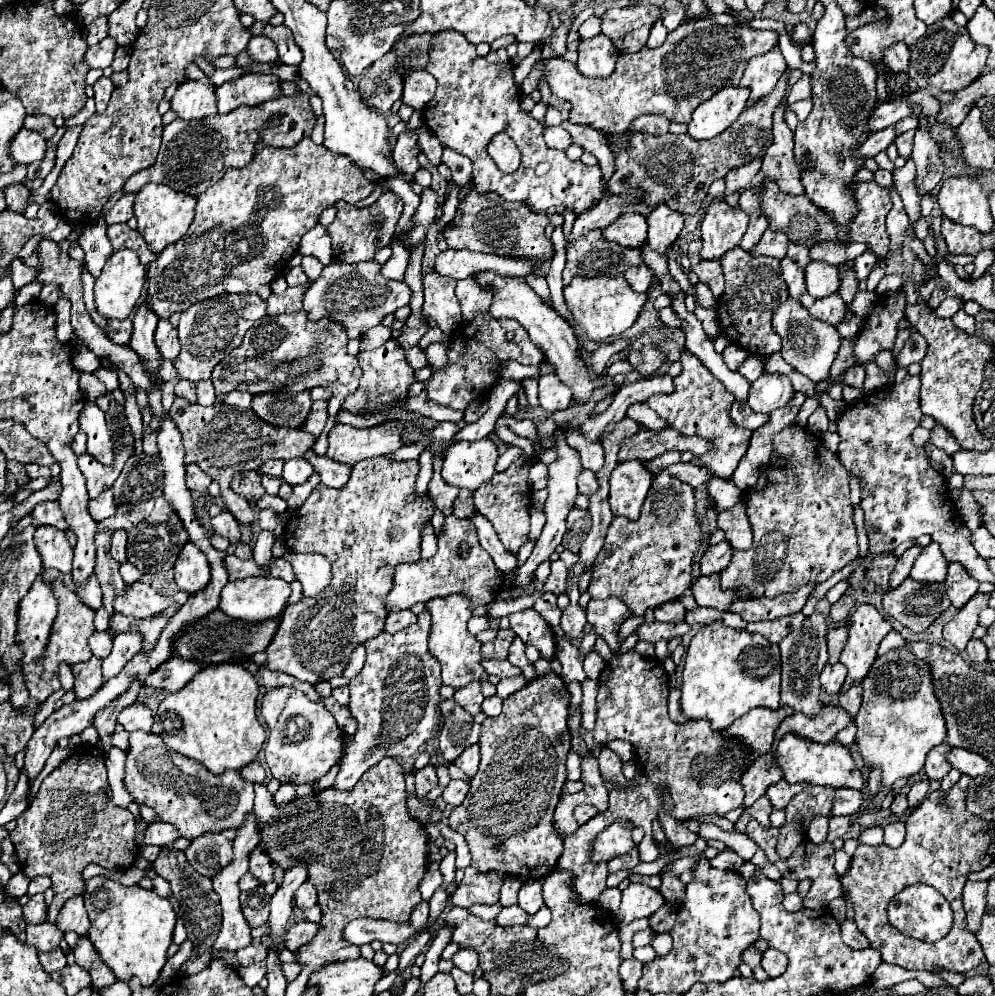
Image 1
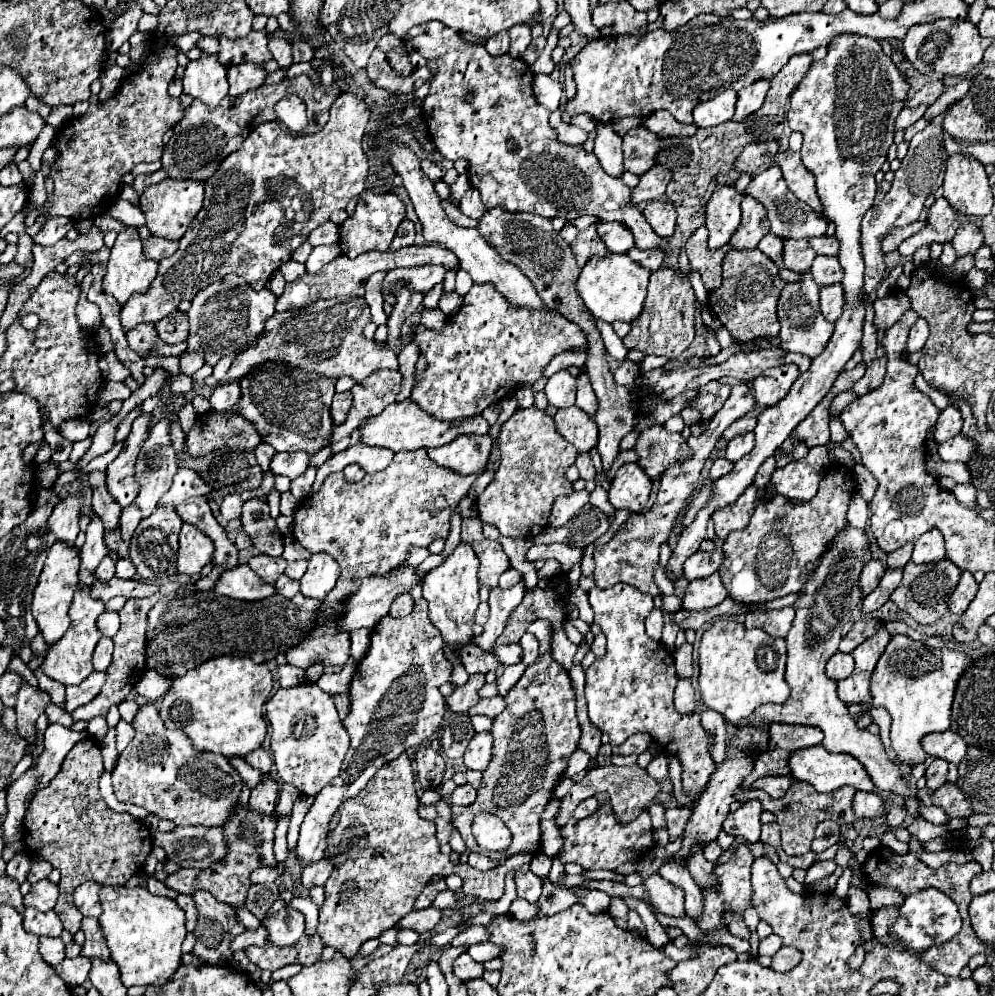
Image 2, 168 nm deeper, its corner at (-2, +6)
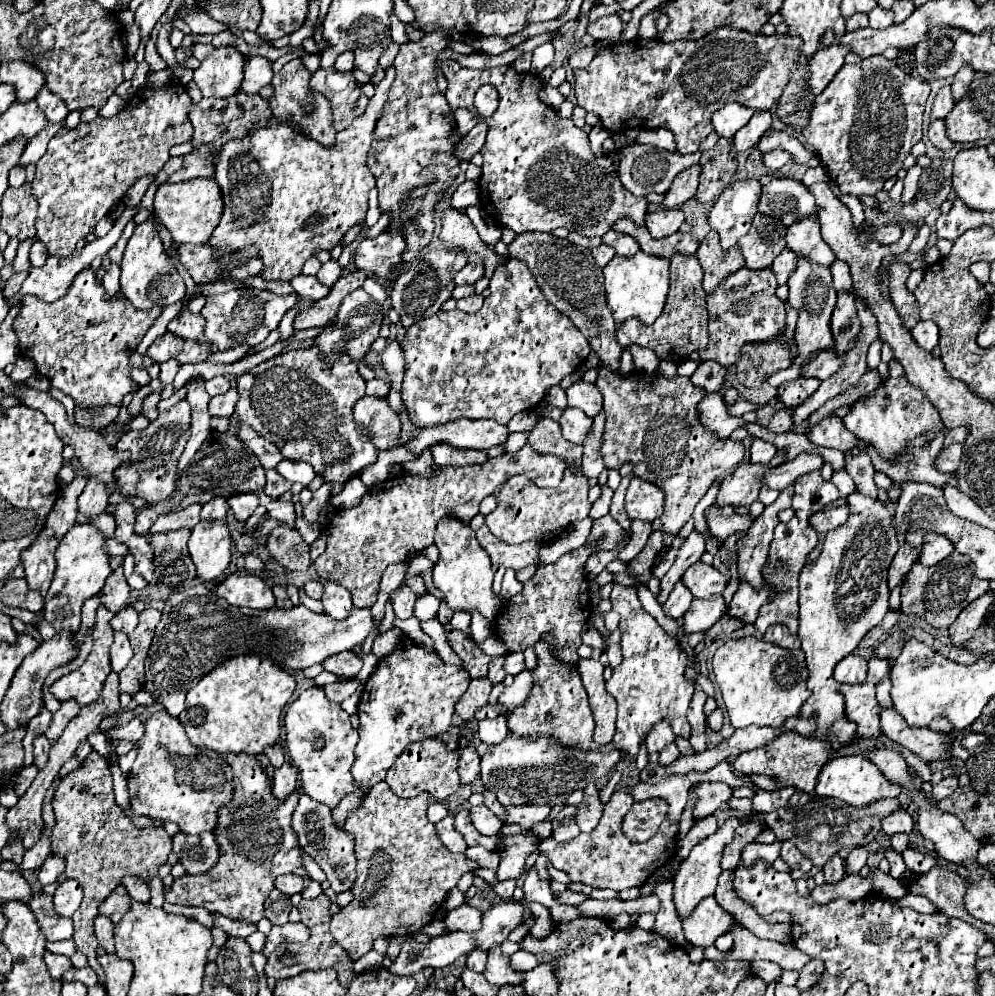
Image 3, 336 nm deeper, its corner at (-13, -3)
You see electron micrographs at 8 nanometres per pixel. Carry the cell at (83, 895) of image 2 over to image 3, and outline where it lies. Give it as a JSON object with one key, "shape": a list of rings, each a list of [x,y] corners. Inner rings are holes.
{"shape":[[[117,886],[101,904],[99,904],[99,914],[111,918],[113,924],[117,924],[121,920],[121,916],[129,910],[129,894],[125,890],[125,886]]]}

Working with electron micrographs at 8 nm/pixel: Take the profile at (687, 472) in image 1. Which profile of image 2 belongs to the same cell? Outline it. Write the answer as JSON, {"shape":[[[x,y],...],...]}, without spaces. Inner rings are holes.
{"shape":[[[716,459],[710,469],[710,477],[722,477],[722,475],[730,473],[732,469],[734,469],[734,463],[730,463],[728,459]]]}

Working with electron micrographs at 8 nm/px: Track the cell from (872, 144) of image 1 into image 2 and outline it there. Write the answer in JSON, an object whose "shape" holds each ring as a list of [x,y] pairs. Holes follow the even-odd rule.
{"shape":[[[904,107],[904,111],[898,115],[898,121],[896,121],[896,131],[900,131],[900,129],[906,129],[906,127],[910,127],[912,123],[916,123],[918,119],[922,119],[924,117],[924,113],[926,113],[926,109],[928,107]]]}

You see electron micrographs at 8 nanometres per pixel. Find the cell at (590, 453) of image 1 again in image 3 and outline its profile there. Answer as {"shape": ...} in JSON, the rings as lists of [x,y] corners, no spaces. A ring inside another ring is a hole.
{"shape":[[[565,408],[559,424],[561,424],[561,430],[563,430],[563,438],[565,440],[569,440],[573,444],[583,444],[583,440],[591,432],[593,418],[585,416],[581,410]]]}

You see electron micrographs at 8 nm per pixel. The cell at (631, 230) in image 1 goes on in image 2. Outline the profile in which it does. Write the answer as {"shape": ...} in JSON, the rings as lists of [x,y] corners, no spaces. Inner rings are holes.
{"shape":[[[598,223],[598,235],[612,253],[628,253],[634,247],[634,237],[622,223]]]}

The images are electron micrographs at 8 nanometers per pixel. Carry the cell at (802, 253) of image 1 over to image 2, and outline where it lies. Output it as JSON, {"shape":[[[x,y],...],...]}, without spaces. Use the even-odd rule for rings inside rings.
{"shape":[[[836,235],[814,237],[814,239],[810,239],[810,245],[818,255],[838,255],[838,239],[836,239]]]}

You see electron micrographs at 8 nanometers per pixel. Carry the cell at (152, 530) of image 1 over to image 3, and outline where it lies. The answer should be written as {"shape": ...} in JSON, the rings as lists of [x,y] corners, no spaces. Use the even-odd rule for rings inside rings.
{"shape":[[[179,528],[149,536],[153,546],[155,580],[171,592],[183,592],[195,584],[195,566],[187,554],[189,530]]]}

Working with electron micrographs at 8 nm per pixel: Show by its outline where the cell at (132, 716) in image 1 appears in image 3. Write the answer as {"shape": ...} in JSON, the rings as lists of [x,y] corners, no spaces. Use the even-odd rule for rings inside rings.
{"shape":[[[133,718],[129,724],[125,724],[125,726],[121,726],[121,728],[112,728],[102,732],[111,737],[114,747],[116,747],[119,740],[139,742],[141,736],[143,736],[143,732],[145,732],[145,724],[143,724],[139,718]]]}

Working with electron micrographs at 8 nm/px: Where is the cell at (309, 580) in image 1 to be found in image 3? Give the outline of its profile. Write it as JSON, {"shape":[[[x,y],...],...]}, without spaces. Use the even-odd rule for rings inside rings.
{"shape":[[[325,580],[323,582],[323,596],[321,602],[325,606],[325,612],[337,620],[345,618],[349,614],[349,608],[353,608],[351,594],[345,586],[341,586],[335,580]]]}

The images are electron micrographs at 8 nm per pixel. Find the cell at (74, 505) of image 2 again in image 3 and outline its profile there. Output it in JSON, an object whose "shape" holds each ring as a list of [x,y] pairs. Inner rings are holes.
{"shape":[[[89,480],[79,496],[77,512],[83,514],[87,520],[93,520],[95,516],[107,510],[107,504],[109,504],[109,492],[105,492],[105,488],[101,488],[101,484],[97,484],[95,480]]]}

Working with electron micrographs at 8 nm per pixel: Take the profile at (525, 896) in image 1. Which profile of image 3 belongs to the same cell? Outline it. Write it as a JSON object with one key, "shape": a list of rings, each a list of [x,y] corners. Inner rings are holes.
{"shape":[[[529,872],[527,874],[527,880],[523,884],[523,892],[525,892],[525,898],[527,900],[539,902],[539,904],[547,906],[549,910],[557,906],[557,902],[553,900],[553,894],[549,890],[549,882],[547,880],[539,880],[535,872]]]}

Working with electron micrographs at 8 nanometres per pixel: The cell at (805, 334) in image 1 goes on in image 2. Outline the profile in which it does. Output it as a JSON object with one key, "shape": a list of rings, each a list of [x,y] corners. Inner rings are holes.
{"shape":[[[810,271],[802,273],[802,281],[796,283],[786,283],[782,289],[780,301],[778,301],[778,319],[780,319],[780,339],[782,339],[782,349],[802,353],[808,357],[818,357],[826,343],[830,341],[830,335],[834,331],[834,325],[824,319],[820,313],[818,305],[818,283],[814,283]]]}

